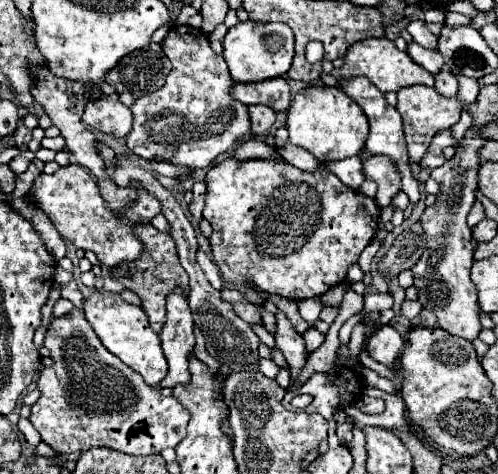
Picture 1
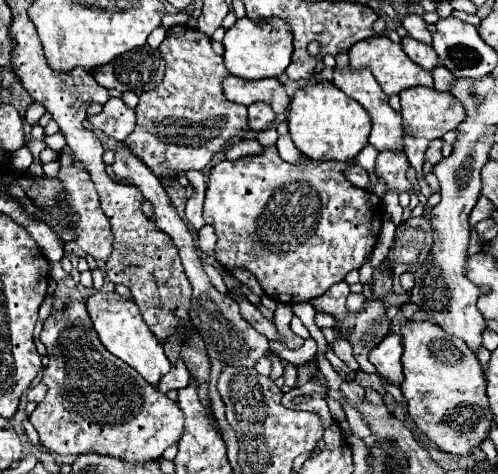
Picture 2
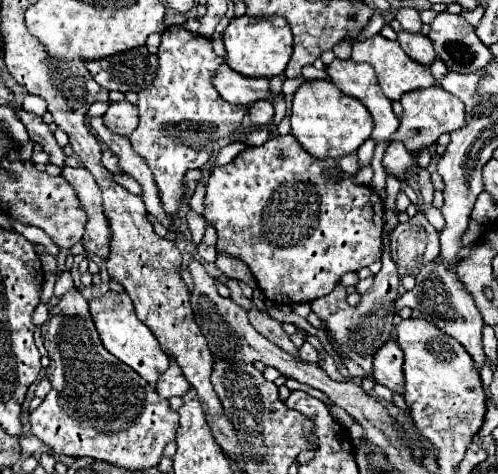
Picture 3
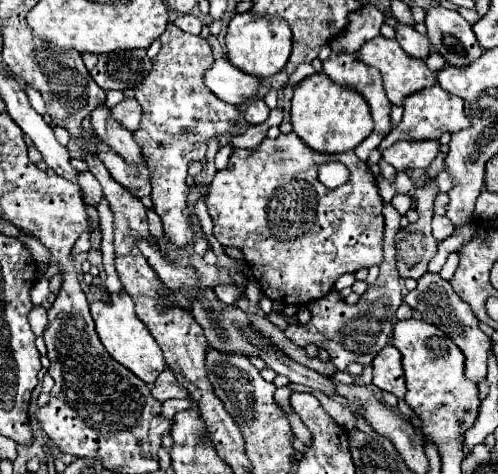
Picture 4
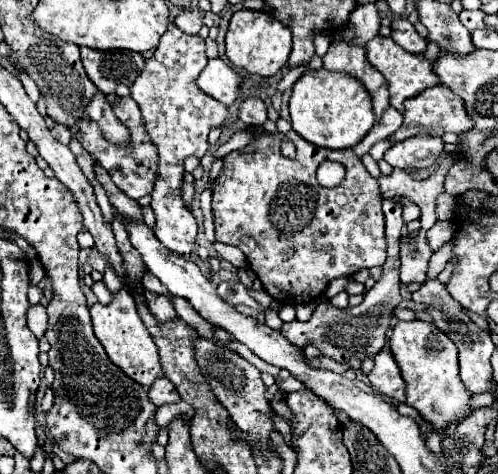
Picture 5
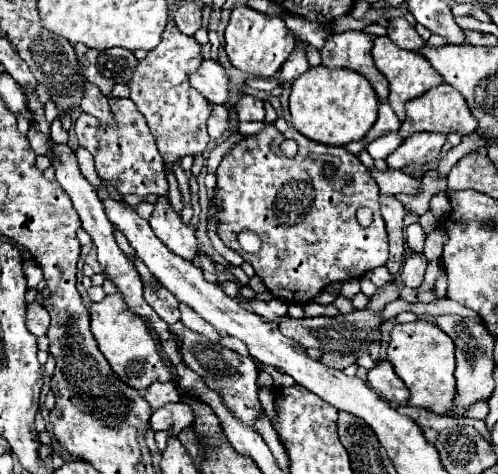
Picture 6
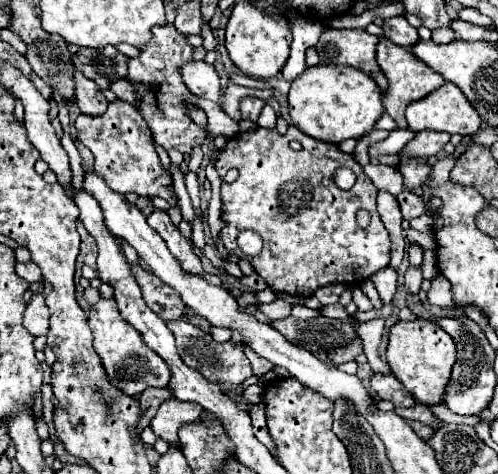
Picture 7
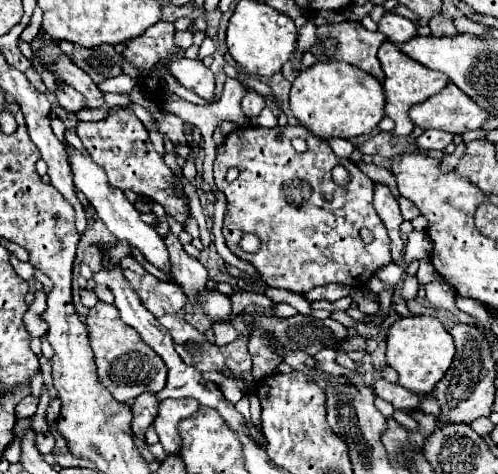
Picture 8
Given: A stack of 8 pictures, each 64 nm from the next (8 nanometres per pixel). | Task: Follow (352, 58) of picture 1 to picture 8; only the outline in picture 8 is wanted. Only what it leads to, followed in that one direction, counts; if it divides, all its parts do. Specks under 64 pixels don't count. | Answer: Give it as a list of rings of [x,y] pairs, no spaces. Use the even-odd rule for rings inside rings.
[[[384,42],[378,50],[378,58],[382,64],[382,70],[386,74],[384,78],[384,88],[386,88],[386,116],[390,116],[396,122],[394,134],[398,136],[408,136],[414,130],[412,120],[408,118],[408,110],[414,104],[420,104],[424,100],[428,100],[430,96],[442,92],[448,84],[448,76],[444,76],[442,72],[436,70],[428,70],[422,64],[416,64],[412,58],[408,58],[406,54],[402,54],[396,44],[392,42]]]

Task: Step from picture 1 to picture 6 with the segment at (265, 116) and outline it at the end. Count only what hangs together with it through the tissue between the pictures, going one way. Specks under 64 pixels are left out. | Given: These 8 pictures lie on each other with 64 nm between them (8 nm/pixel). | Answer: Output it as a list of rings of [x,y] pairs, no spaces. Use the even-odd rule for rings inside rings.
[[[242,96],[236,104],[238,110],[238,120],[242,122],[262,122],[264,120],[264,102],[254,98],[254,96]]]

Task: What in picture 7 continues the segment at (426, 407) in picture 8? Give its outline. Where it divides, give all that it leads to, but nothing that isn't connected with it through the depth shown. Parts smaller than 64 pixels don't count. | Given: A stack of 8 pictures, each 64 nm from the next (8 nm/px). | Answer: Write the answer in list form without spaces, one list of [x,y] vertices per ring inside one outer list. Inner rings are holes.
[[[444,404],[430,406],[430,411],[435,415],[439,420],[441,420],[444,424],[466,424],[466,420],[468,420],[468,416],[460,416],[454,414]]]

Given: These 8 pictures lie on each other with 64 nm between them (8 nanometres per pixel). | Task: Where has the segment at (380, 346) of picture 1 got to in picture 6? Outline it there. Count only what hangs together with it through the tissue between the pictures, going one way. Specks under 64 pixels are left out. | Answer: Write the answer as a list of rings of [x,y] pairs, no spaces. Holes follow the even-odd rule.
[[[388,360],[378,362],[368,372],[368,384],[384,400],[394,402],[396,406],[406,406],[408,404],[408,390],[404,386],[404,382],[396,376],[396,372],[394,372],[394,368],[392,368],[392,364]]]

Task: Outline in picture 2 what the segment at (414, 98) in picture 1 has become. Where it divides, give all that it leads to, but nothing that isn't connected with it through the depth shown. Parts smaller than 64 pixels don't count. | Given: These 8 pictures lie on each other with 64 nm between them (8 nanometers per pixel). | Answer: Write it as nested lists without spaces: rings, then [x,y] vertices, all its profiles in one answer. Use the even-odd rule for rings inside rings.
[[[416,86],[412,90],[400,92],[400,104],[402,104],[402,130],[404,130],[404,152],[408,152],[408,162],[416,170],[416,178],[420,182],[420,194],[430,198],[432,188],[428,186],[424,174],[422,174],[422,162],[424,162],[424,152],[428,144],[436,138],[442,138],[442,134],[454,130],[464,118],[464,106],[450,94],[450,92],[438,92],[434,88],[424,88]]]

